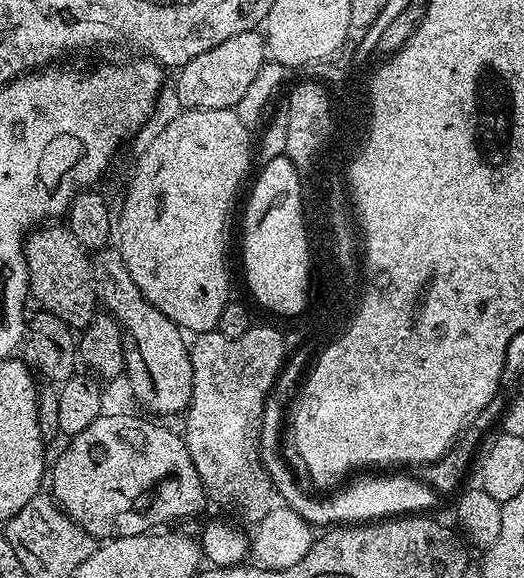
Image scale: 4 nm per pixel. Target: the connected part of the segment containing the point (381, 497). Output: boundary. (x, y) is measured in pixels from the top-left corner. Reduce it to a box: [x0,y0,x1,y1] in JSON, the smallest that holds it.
[259,403,437,527]

